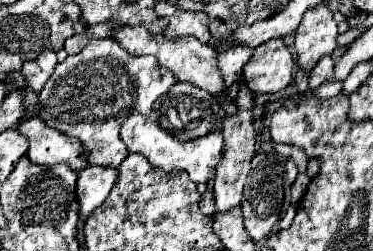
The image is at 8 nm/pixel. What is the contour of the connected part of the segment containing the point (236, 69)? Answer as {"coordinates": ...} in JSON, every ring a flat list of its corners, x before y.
{"coordinates":[[240,45,228,47,226,51,218,53,218,69,222,71,226,89,242,77,242,67,250,59,250,55,252,55,252,49,240,47]]}

